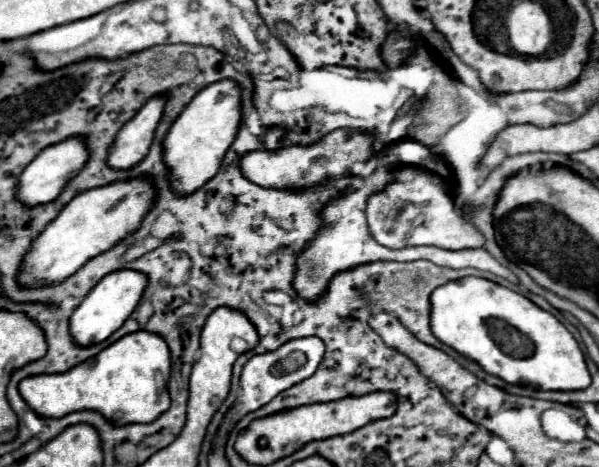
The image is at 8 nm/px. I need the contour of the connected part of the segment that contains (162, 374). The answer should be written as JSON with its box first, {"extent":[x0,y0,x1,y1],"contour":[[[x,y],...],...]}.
{"extent":[18,332,170,426],"contour":[[[132,332],[68,372],[22,380],[18,390],[24,402],[42,418],[62,418],[80,410],[96,410],[114,426],[126,426],[154,422],[170,408],[168,378],[170,352],[164,338],[152,332]]]}

